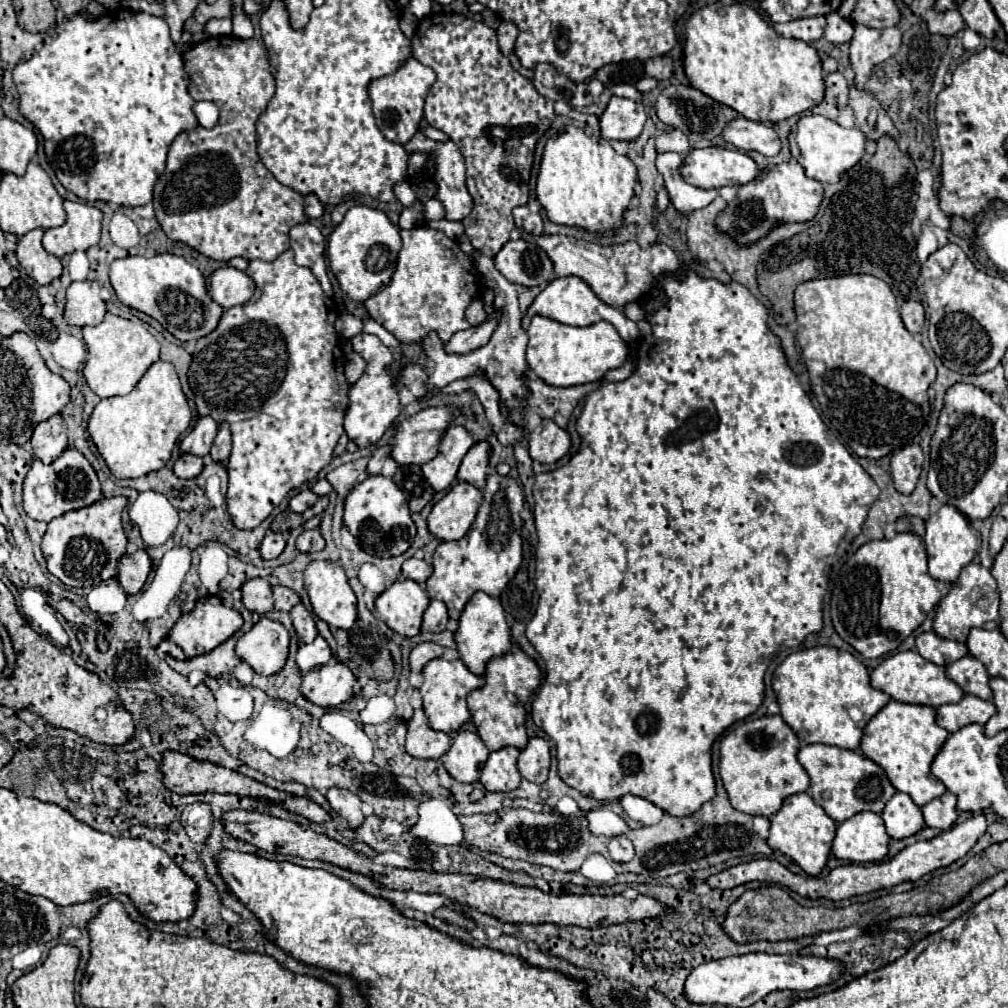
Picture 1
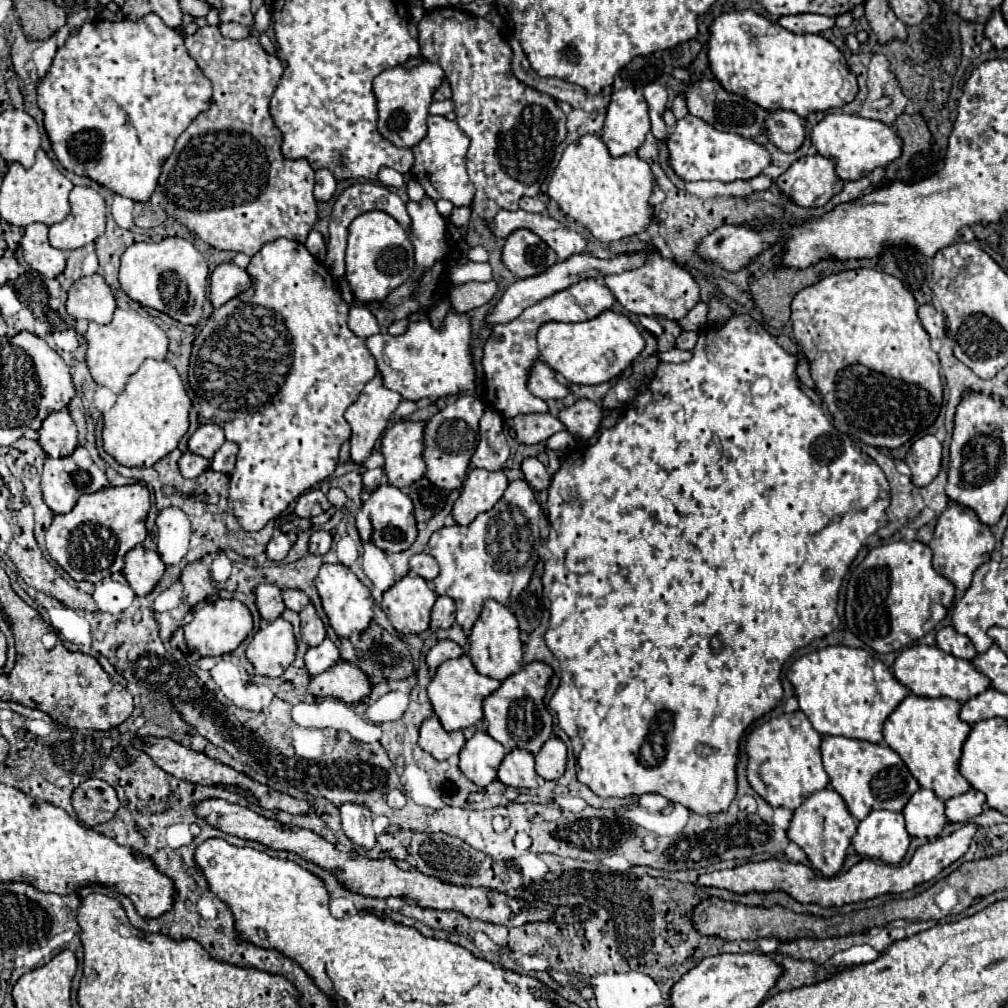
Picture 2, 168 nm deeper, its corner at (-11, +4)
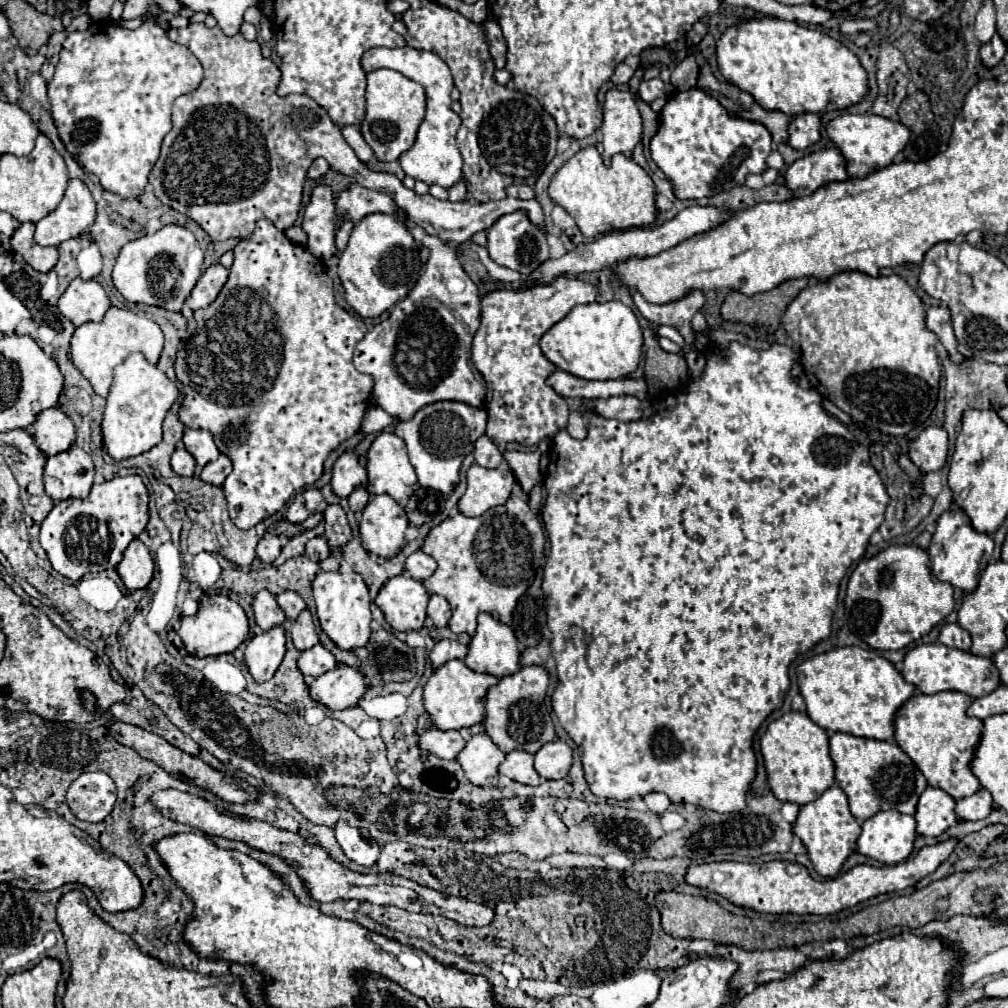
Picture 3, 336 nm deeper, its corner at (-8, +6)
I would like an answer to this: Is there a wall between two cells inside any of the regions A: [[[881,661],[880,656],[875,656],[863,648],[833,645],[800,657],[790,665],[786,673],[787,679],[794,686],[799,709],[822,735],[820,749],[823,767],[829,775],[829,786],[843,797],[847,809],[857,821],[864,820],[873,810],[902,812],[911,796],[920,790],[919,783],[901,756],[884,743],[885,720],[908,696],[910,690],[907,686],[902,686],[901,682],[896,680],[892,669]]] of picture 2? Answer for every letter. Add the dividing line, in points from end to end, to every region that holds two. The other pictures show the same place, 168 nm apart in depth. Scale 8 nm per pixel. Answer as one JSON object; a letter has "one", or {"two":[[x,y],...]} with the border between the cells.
{"A":{"two":[[822,737],[827,734],[844,735],[884,744]]}}

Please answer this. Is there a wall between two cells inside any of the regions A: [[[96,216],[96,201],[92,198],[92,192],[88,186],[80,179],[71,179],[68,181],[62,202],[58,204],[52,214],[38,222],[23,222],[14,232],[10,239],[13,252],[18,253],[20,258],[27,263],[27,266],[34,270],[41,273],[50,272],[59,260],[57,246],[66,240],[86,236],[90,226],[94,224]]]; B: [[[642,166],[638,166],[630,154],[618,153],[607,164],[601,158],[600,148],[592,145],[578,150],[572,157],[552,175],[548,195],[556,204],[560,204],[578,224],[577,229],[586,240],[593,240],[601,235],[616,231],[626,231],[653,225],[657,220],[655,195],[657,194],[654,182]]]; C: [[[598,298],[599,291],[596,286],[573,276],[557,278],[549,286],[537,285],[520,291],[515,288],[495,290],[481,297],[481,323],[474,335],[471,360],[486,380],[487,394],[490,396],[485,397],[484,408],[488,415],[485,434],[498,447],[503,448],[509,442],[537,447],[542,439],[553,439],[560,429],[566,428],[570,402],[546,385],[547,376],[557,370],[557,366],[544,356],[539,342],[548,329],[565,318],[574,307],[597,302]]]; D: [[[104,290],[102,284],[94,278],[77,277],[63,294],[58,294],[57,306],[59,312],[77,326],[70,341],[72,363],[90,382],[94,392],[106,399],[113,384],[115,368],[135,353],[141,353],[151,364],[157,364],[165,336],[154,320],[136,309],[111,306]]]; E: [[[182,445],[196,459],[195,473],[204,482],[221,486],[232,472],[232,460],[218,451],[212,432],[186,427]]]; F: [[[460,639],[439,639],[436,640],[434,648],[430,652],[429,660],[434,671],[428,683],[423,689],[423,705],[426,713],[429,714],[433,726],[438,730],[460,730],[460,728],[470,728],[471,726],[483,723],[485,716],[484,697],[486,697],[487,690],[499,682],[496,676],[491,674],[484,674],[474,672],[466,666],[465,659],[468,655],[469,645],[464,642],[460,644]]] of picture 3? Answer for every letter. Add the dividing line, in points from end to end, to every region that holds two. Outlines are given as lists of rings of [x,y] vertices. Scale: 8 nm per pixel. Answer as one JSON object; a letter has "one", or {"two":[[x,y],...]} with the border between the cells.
{"A":{"two":[[35,222],[33,239],[40,245],[56,247]]},"B":"one","C":"one","D":{"two":[[111,307],[99,321],[85,321],[77,326]]},"E":{"two":[[221,453],[210,461],[198,474]]},"F":{"two":[[464,660],[459,658],[448,659],[434,669]]}}

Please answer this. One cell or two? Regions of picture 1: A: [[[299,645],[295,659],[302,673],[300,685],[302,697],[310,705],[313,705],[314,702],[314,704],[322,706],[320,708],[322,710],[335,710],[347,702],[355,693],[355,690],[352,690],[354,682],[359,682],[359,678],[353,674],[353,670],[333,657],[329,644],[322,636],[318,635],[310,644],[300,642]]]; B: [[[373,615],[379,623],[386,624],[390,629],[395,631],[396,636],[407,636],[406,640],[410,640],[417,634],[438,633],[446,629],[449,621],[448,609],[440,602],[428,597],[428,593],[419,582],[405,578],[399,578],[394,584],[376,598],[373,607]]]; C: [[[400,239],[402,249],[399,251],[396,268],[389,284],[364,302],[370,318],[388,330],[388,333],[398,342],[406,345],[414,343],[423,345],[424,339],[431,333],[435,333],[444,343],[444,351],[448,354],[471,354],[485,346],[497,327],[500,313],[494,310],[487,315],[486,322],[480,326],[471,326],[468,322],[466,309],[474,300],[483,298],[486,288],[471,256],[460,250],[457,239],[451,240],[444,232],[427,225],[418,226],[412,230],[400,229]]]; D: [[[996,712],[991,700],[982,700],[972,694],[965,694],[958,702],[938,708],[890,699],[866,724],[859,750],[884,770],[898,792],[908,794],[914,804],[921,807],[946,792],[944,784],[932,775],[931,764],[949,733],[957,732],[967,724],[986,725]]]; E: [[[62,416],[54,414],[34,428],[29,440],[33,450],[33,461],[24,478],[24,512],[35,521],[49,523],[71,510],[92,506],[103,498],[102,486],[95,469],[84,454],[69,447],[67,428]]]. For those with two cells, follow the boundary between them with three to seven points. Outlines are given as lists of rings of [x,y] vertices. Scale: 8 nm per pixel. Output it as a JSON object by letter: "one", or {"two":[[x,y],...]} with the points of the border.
{"A":{"two":[[333,658],[317,666],[302,674]]},"B":{"two":[[431,599],[422,614],[420,626],[422,631]]},"C":{"two":[[471,326],[457,331],[444,343]]},"D":{"two":[[935,708],[935,721],[948,733]]},"E":{"two":[[69,447],[50,463],[43,463],[37,457],[33,457]]}}

